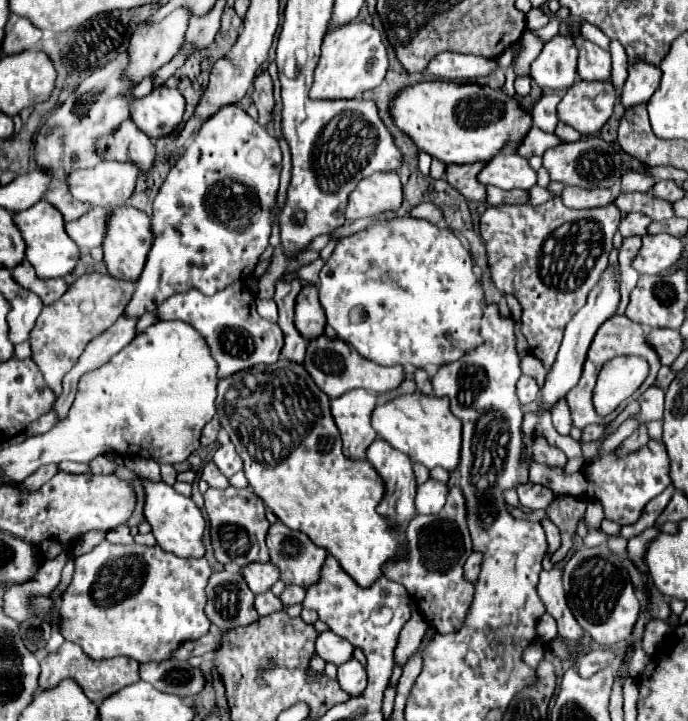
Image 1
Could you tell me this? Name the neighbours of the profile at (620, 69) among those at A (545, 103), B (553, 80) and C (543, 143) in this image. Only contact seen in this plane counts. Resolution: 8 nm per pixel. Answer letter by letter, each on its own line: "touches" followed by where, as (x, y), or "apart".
A: apart
B: apart
C: apart

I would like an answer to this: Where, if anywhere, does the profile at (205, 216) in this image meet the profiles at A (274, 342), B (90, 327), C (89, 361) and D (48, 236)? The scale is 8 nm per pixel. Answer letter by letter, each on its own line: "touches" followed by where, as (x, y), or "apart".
A: touches (200, 291)
B: touches (130, 299)
C: touches (130, 316)
D: apart

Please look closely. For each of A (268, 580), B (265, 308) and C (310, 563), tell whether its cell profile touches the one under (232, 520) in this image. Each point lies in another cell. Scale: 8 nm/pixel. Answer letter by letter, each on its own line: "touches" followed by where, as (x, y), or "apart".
A: touches (255, 561)
B: apart
C: touches (266, 543)

